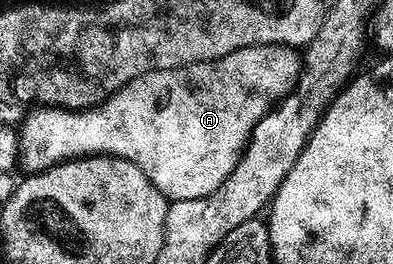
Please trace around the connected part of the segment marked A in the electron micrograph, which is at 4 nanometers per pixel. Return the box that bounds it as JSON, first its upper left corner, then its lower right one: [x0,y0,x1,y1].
[21,45,300,202]

